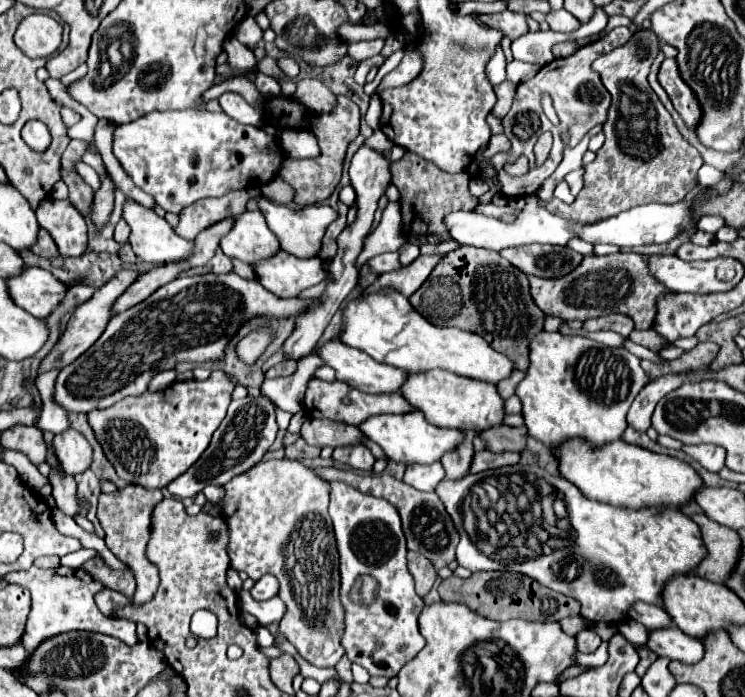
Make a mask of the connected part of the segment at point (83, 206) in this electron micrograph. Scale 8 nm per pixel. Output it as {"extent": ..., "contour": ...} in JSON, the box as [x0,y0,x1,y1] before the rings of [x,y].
{"extent":[60,169,92,215],"contour":[[[60,169],[60,177],[70,189],[70,197],[68,197],[70,203],[84,215],[84,211],[88,211],[92,203],[92,187],[78,173],[70,169]]]}

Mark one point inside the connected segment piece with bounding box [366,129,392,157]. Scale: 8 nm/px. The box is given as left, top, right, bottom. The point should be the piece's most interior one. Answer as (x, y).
(378, 140)

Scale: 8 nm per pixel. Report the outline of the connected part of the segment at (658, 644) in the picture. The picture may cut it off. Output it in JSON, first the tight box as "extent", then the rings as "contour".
{"extent":[646,627,704,663],"contour":[[[664,627],[650,631],[646,645],[656,655],[676,659],[682,663],[696,663],[704,655],[702,643],[696,637],[682,633],[678,627]]]}

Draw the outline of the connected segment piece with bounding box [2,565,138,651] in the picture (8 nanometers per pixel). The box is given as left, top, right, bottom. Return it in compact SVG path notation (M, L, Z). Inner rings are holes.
M30 567L26 571L12 571L2 577L6 583L16 583L20 587L26 587L32 593L30 613L24 625L24 633L20 637L20 645L26 651L32 651L36 643L42 643L48 639L48 635L60 635L64 631L96 631L110 637L116 637L124 641L126 645L138 643L136 639L136 625L130 621L114 621L100 613L100 609L94 603L94 595L102 589L102 583L94 581L86 571L82 569L68 569L68 567L56 567L56 569L38 569Z

